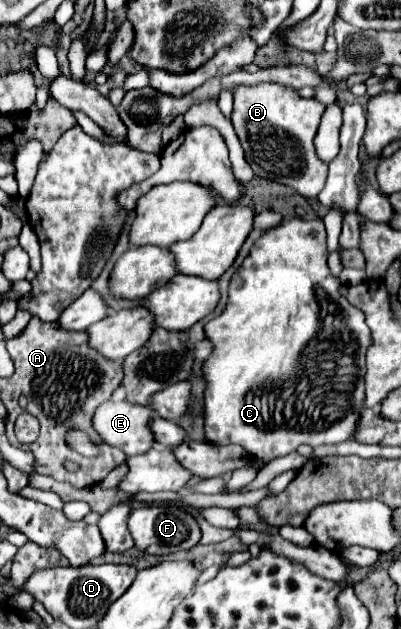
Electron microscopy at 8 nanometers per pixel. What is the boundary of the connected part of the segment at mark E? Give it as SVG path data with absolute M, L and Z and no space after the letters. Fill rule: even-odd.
M106 402L94 414L94 428L102 440L126 452L126 456L144 454L152 448L154 436L148 428L152 410L132 402Z

